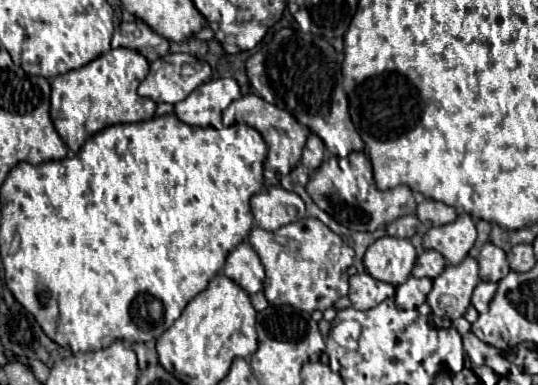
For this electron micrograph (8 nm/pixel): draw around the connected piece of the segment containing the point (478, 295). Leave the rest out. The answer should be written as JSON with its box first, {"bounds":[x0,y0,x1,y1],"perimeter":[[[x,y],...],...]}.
{"bounds":[473,281,497,313],"perimeter":[[[481,281],[475,291],[473,291],[473,307],[479,311],[479,313],[485,313],[489,309],[489,303],[493,299],[497,291],[497,283],[487,283],[487,281]]]}

